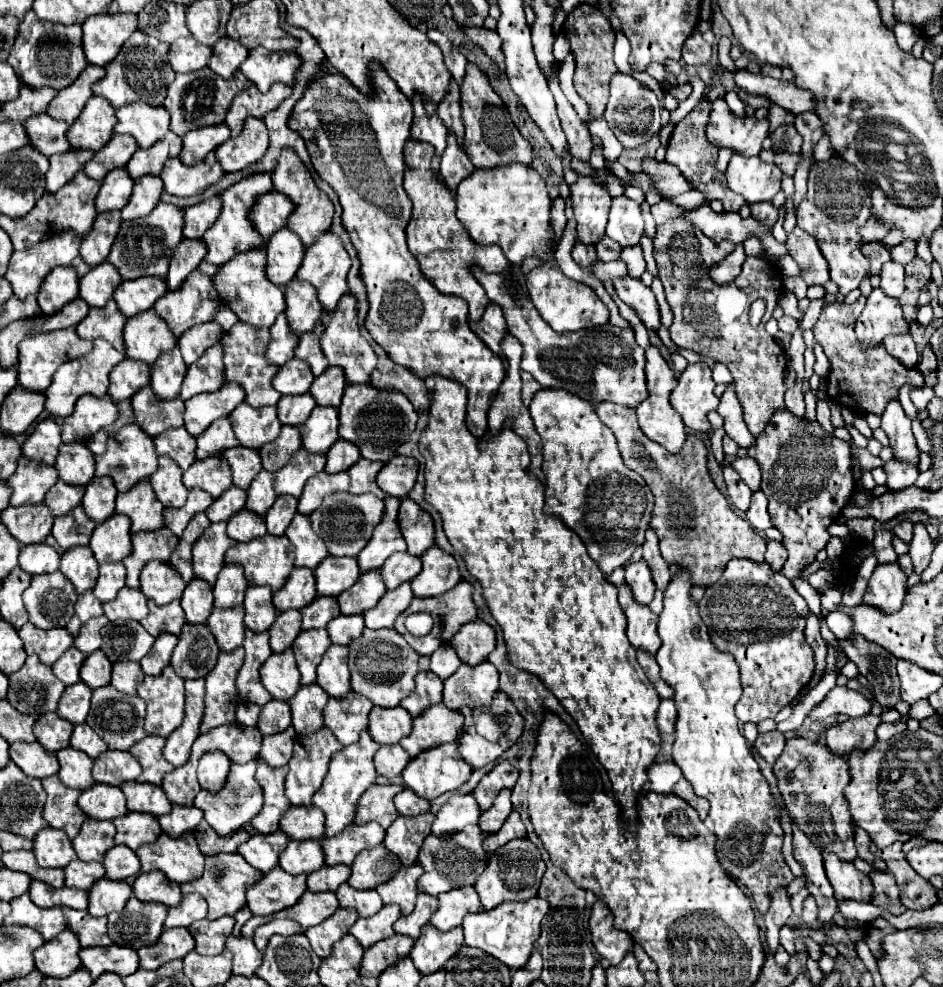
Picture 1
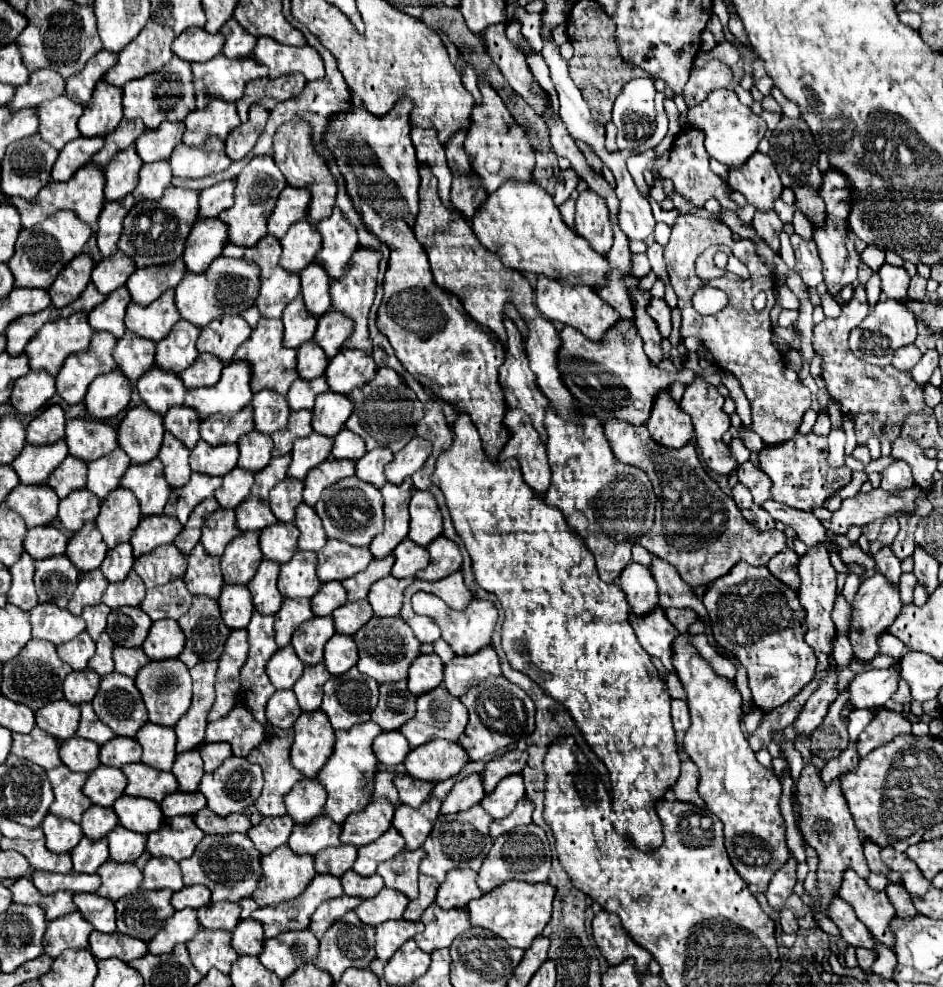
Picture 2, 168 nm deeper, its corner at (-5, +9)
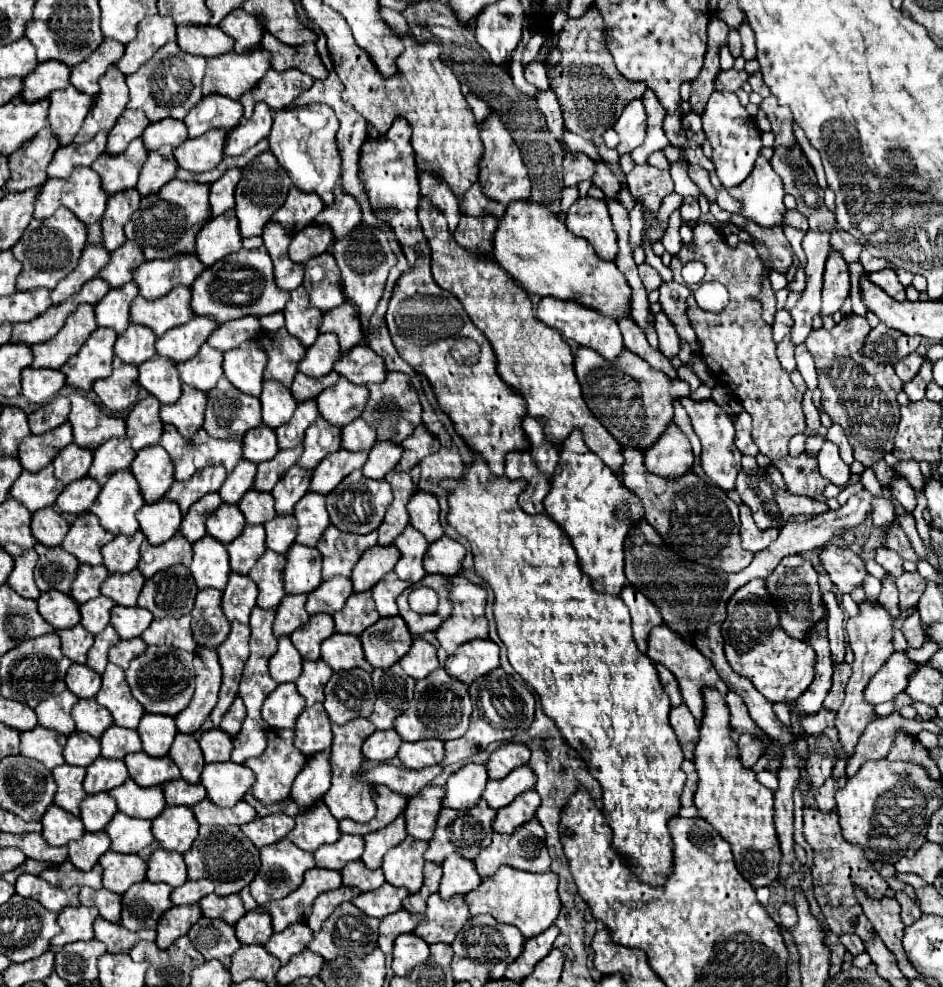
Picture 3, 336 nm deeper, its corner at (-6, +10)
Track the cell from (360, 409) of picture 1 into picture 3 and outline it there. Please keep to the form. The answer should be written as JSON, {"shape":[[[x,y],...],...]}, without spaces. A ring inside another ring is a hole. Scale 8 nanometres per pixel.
{"shape":[[[388,372],[386,380],[380,384],[368,384],[370,400],[362,412],[362,420],[366,420],[370,426],[374,426],[378,440],[388,440],[394,444],[400,444],[404,438],[408,438],[416,426],[422,424],[422,406],[418,402],[418,392],[414,390],[410,378],[402,372]]]}

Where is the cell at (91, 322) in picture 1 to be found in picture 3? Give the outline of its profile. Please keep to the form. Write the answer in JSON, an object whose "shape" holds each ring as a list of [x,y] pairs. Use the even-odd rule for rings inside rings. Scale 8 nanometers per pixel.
{"shape":[[[128,282],[126,286],[112,288],[98,304],[94,304],[96,312],[96,324],[102,328],[112,328],[118,334],[126,330],[128,322],[128,310],[132,300],[138,296],[138,286],[134,282]]]}

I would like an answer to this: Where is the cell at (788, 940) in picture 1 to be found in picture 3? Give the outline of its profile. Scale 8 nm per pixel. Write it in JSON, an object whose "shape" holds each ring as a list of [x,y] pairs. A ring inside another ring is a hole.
{"shape":[[[784,904],[784,906],[780,908],[780,920],[782,920],[782,926],[792,928],[792,926],[796,924],[796,910],[794,910],[794,906]]]}

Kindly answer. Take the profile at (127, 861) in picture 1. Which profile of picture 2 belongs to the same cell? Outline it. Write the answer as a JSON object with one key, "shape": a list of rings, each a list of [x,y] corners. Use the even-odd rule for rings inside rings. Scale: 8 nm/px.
{"shape":[[[117,825],[113,831],[109,831],[107,839],[109,839],[111,859],[115,859],[119,863],[133,863],[145,851],[147,835],[135,833],[135,831],[129,831],[129,829]]]}

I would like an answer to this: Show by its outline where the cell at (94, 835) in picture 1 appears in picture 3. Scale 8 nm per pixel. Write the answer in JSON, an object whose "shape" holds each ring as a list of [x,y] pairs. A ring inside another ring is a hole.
{"shape":[[[94,794],[88,796],[82,804],[80,804],[80,818],[84,822],[86,832],[100,832],[106,828],[106,824],[114,818],[114,814],[118,812],[114,798],[110,798],[108,794]]]}

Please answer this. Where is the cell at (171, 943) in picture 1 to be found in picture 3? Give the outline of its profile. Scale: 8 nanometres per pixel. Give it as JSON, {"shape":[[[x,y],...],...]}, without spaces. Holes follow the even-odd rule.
{"shape":[[[172,906],[166,914],[162,914],[162,918],[158,920],[158,938],[156,938],[156,946],[166,950],[170,948],[180,936],[188,934],[190,926],[194,922],[198,922],[202,918],[200,906]]]}

